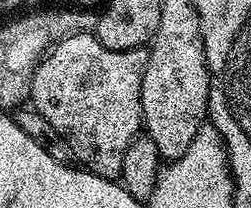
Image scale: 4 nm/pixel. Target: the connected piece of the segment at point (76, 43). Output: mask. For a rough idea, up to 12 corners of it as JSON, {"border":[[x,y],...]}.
{"border":[[62,38],[32,106],[91,174],[143,129],[147,51]]}

